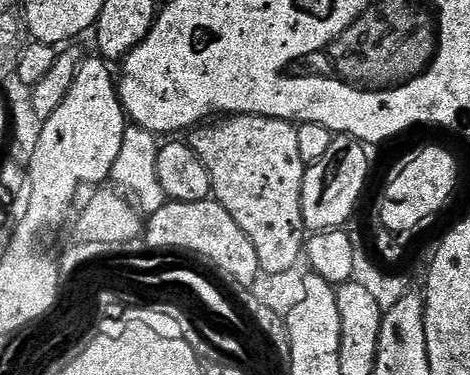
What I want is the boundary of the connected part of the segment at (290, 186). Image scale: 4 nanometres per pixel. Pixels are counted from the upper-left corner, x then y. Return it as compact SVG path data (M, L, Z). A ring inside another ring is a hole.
M250 113L229 115L224 119L217 119L194 128L188 134L187 144L193 148L195 155L199 155L199 159L203 159L203 167L207 167L207 175L211 175L212 200L227 207L231 219L235 219L235 223L243 227L247 239L251 239L255 252L259 255L261 271L279 275L279 271L298 268L307 240L301 206L301 192L307 167L299 155L297 125L292 121L280 121L274 117L256 117Z

